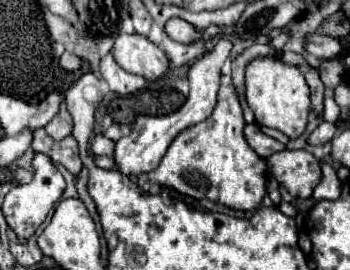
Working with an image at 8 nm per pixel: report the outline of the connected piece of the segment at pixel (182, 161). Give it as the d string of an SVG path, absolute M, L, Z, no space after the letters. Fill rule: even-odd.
M222 77L222 93L218 95L218 105L216 111L204 119L198 125L192 125L188 129L184 129L168 147L164 159L160 161L160 165L152 171L152 173L144 173L138 181L138 187L144 195L150 195L150 187L152 185L160 185L160 187L170 187L174 191L178 191L180 195L188 195L194 197L196 201L202 199L210 199L210 201L220 201L220 205L232 207L232 209L240 209L240 211L254 211L260 203L262 197L266 193L266 179L268 179L268 167L266 161L256 155L256 151L246 143L244 137L244 117L242 117L242 107L238 103L234 85L230 77Z

